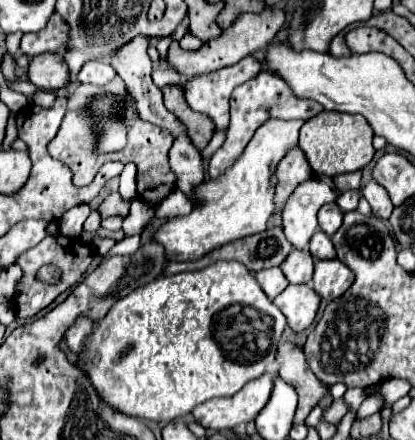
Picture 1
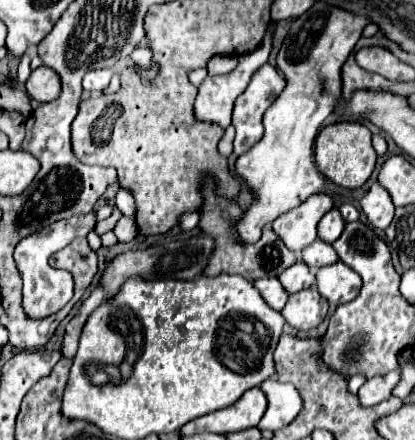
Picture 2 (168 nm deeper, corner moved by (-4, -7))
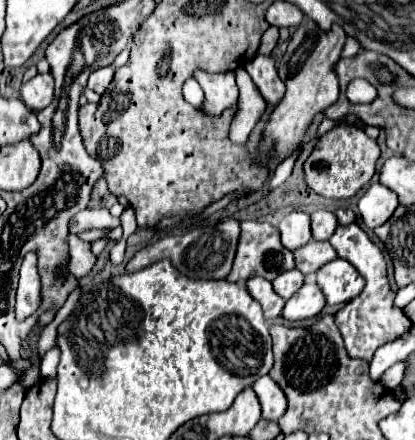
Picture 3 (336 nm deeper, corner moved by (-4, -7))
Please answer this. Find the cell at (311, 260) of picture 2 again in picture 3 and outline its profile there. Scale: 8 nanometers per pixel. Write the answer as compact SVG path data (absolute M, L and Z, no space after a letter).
M317 240L307 242L293 254L295 254L295 268L305 276L315 274L321 266L337 258L337 252L329 242L317 242Z

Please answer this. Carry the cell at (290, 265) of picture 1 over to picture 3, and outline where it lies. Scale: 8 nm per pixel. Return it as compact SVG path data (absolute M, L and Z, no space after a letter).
M287 270L281 276L277 276L271 284L273 284L273 290L283 300L287 300L287 298L291 298L303 286L303 280L305 280L305 276L299 270Z

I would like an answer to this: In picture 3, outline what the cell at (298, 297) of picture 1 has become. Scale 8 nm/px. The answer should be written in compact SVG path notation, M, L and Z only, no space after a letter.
M307 280L287 302L283 308L283 318L297 322L297 320L307 320L315 318L325 306L325 296L317 282Z

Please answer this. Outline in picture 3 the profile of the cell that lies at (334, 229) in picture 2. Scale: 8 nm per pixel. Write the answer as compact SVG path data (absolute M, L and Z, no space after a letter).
M315 210L311 214L311 234L315 240L329 240L337 228L335 214L329 210Z

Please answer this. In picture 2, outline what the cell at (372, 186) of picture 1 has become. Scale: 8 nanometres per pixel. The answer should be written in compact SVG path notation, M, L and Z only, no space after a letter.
M375 182L369 188L369 192L361 198L361 210L367 214L367 220L371 222L371 226L385 230L393 220L395 206L393 206L387 190Z

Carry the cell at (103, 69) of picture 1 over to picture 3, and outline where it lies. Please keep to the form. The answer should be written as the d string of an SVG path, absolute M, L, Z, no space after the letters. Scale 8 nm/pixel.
M107 66L107 68L99 68L99 70L91 72L87 88L91 88L91 90L93 90L93 92L97 92L97 94L103 94L103 92L107 90L107 86L111 84L111 80L113 80L113 74L115 74L113 66Z

